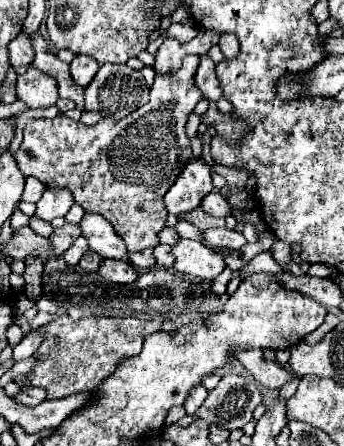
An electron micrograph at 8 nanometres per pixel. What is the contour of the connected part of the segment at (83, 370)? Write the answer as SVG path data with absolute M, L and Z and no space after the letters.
M62 315L44 331L44 343L36 351L36 365L28 375L16 379L18 385L30 377L32 385L44 387L48 391L48 399L68 397L72 393L90 391L100 383L102 377L114 373L116 363L120 359L138 355L142 349L142 341L146 335L160 331L160 321L152 319L136 319L136 317L86 317L74 321L70 315Z

